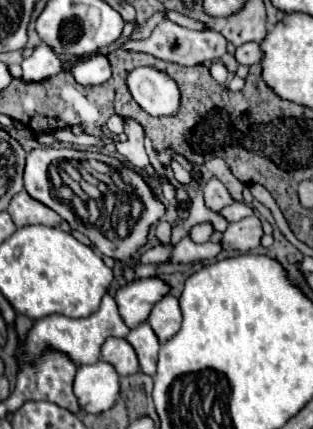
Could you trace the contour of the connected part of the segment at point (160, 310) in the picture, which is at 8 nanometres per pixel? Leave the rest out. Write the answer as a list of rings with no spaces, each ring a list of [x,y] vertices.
[[[169,294],[153,306],[147,322],[155,330],[159,342],[165,344],[167,340],[171,340],[171,336],[175,336],[175,332],[179,332],[181,320],[183,320],[183,314],[179,312],[179,300]]]

